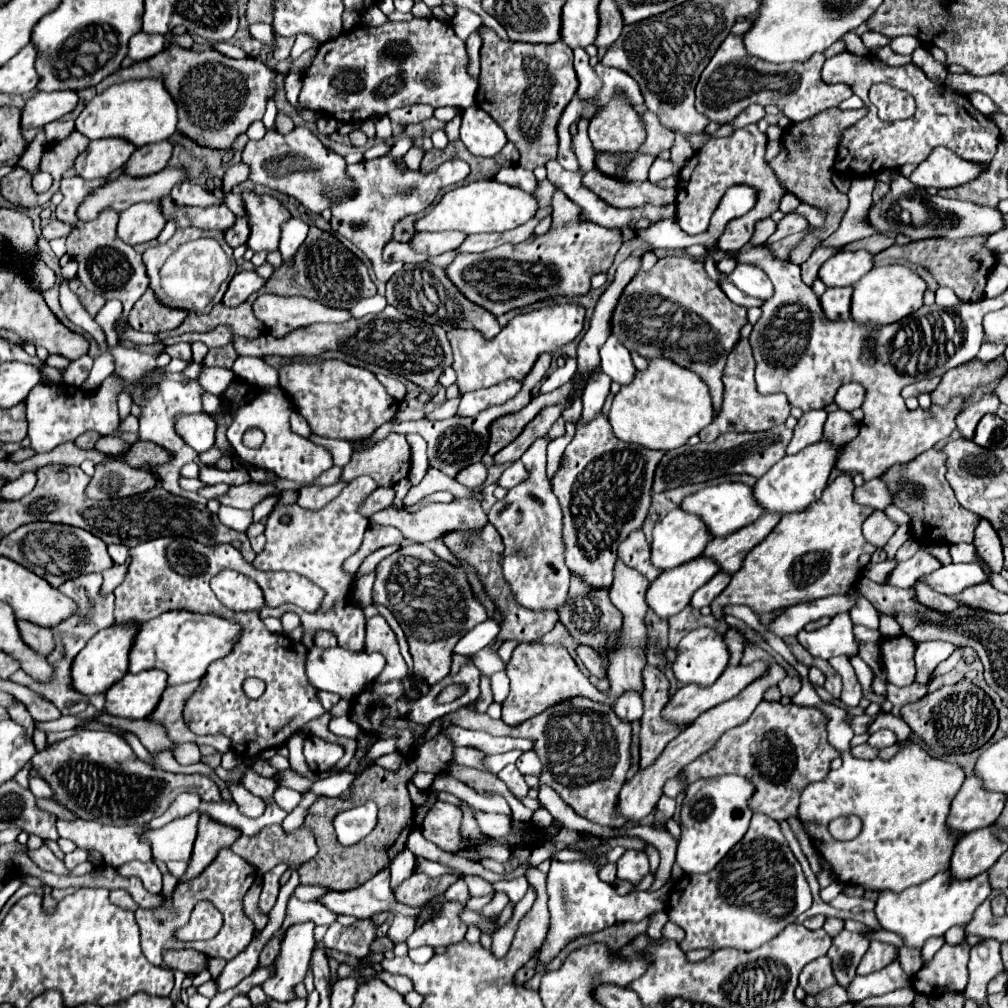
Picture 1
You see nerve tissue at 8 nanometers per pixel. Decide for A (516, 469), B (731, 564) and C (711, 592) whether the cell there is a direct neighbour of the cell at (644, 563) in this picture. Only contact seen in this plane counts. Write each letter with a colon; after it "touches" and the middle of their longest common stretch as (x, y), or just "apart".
A: apart
B: apart
C: apart

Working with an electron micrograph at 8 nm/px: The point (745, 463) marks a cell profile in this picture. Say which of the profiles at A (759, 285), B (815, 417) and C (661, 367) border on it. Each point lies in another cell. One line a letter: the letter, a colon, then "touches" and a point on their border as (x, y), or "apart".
A: apart
B: touches (789, 442)
C: touches (676, 447)

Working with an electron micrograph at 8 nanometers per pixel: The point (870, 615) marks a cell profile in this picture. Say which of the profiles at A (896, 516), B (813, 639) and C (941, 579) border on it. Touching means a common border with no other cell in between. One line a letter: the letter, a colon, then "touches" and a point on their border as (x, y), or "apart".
A: apart
B: touches (850, 618)
C: apart

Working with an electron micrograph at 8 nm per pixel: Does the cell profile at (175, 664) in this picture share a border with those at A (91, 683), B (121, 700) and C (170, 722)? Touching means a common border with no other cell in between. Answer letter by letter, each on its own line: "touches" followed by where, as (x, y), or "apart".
A: touches (131, 646)
B: touches (150, 669)
C: touches (185, 682)

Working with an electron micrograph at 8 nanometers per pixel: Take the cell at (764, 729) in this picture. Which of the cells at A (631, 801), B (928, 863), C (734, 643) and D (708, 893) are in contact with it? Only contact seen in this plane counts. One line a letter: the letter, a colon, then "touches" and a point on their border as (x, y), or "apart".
A: touches (721, 734)
B: touches (825, 726)
C: apart
D: touches (767, 815)

